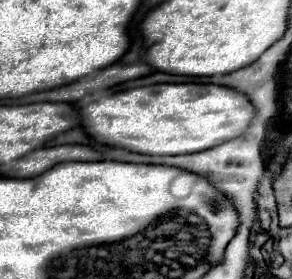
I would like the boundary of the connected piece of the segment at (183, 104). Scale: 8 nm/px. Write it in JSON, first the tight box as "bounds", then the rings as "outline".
{"bounds":[82,84,254,154],"outline":[[[154,84],[102,98],[82,110],[82,124],[100,142],[140,154],[192,154],[242,136],[252,118],[254,104],[242,92],[218,84]]]}

